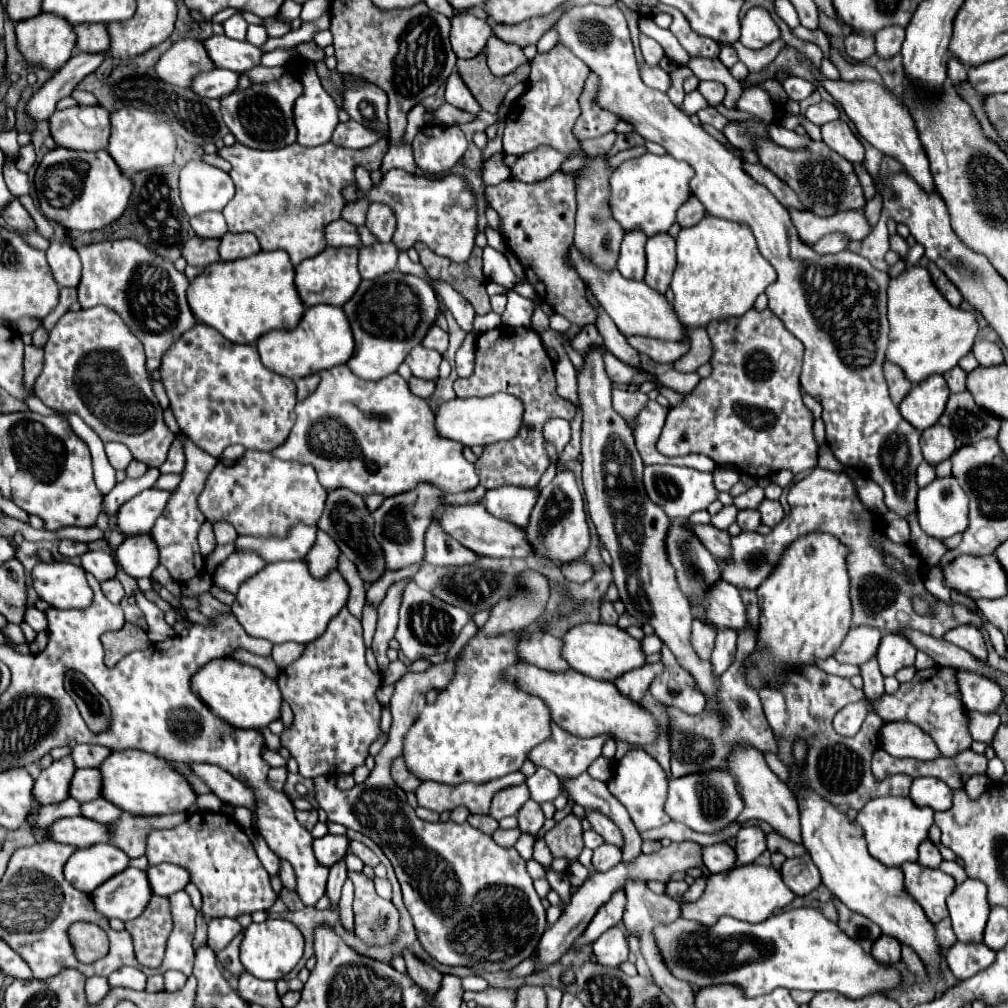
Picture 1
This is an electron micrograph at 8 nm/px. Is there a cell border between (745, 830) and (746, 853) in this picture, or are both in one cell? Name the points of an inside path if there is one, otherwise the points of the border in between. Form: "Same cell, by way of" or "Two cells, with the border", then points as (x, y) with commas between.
Same cell, by way of (750, 844)

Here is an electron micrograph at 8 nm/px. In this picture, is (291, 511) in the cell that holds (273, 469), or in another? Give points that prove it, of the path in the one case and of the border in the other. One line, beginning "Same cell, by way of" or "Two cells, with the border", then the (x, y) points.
Same cell, by way of (281, 492)

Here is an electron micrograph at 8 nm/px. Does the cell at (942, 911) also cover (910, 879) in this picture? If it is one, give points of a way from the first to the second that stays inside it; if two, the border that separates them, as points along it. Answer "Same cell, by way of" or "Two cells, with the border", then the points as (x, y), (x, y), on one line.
Same cell, by way of (939, 901), (921, 890)

